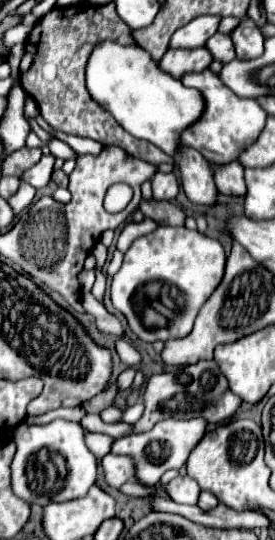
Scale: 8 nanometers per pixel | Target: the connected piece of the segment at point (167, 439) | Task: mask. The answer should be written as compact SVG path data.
M163 419L147 433L115 439L111 453L131 457L133 465L135 465L135 477L145 485L155 485L155 483L159 483L159 479L165 471L181 469L185 465L189 453L201 441L201 437L205 433L205 425L207 423L203 423L203 419Z

